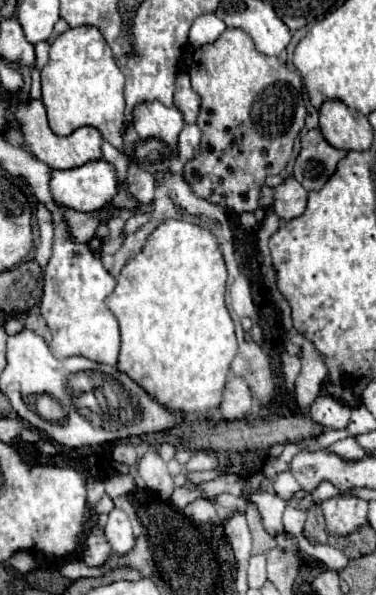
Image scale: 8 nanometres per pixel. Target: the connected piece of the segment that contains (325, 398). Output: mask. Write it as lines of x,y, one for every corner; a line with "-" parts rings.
318,395
310,407
310,417
326,429
342,429
350,421
352,407
332,395

